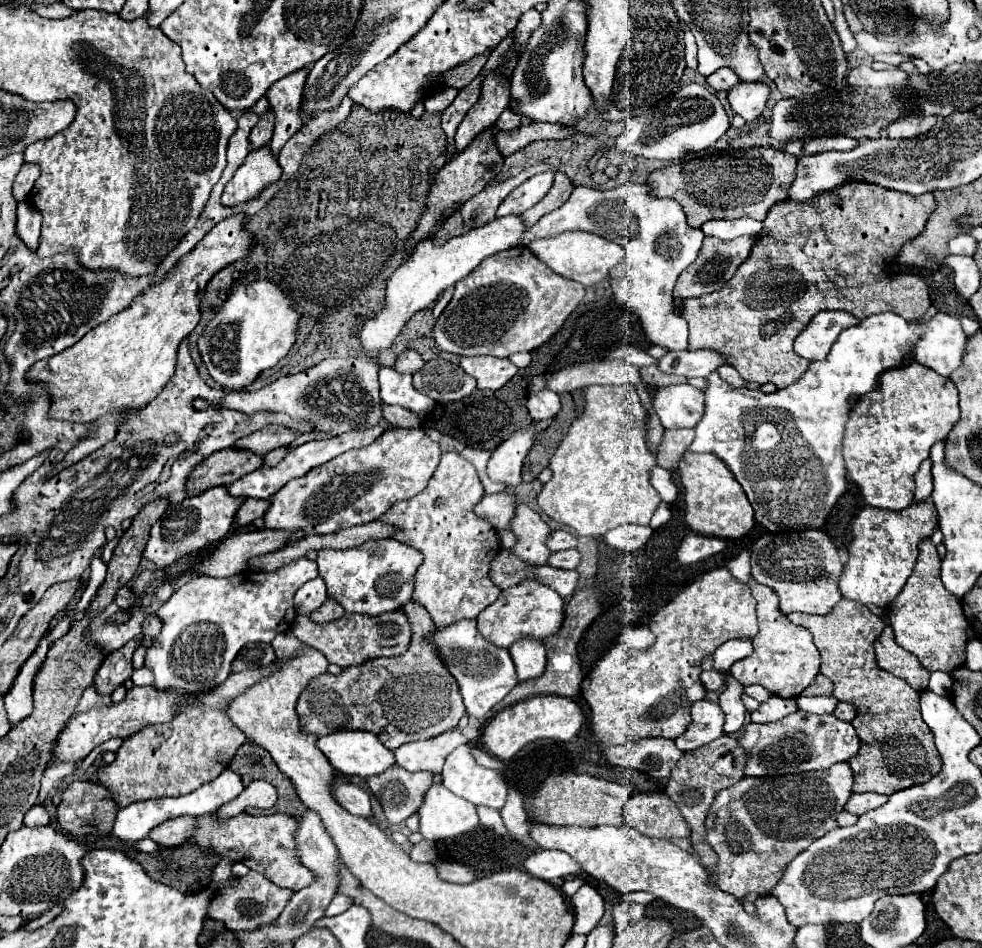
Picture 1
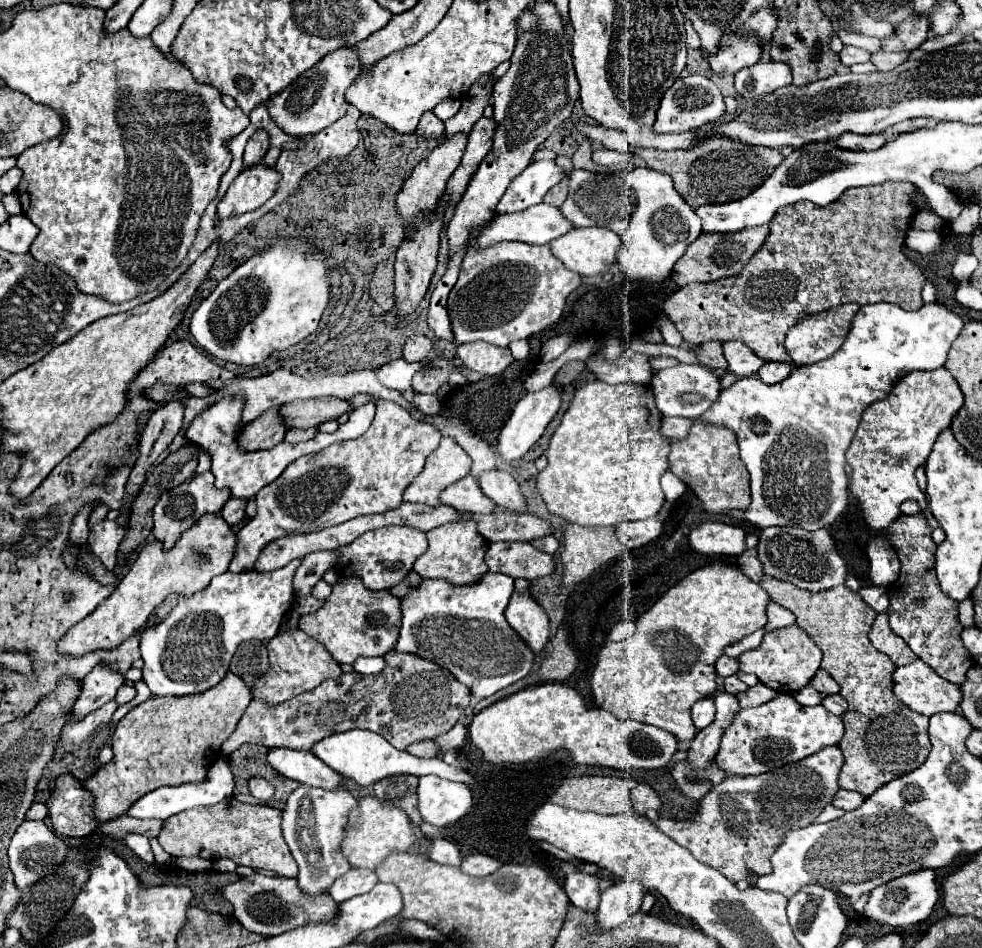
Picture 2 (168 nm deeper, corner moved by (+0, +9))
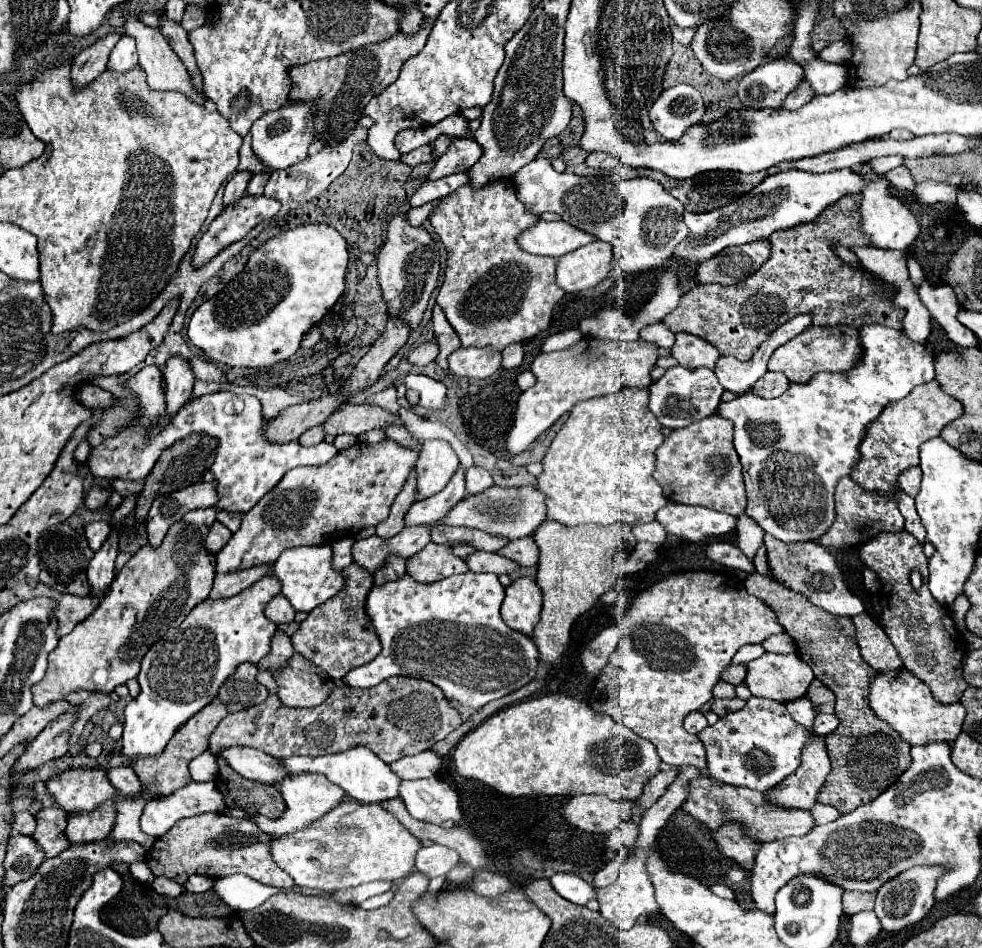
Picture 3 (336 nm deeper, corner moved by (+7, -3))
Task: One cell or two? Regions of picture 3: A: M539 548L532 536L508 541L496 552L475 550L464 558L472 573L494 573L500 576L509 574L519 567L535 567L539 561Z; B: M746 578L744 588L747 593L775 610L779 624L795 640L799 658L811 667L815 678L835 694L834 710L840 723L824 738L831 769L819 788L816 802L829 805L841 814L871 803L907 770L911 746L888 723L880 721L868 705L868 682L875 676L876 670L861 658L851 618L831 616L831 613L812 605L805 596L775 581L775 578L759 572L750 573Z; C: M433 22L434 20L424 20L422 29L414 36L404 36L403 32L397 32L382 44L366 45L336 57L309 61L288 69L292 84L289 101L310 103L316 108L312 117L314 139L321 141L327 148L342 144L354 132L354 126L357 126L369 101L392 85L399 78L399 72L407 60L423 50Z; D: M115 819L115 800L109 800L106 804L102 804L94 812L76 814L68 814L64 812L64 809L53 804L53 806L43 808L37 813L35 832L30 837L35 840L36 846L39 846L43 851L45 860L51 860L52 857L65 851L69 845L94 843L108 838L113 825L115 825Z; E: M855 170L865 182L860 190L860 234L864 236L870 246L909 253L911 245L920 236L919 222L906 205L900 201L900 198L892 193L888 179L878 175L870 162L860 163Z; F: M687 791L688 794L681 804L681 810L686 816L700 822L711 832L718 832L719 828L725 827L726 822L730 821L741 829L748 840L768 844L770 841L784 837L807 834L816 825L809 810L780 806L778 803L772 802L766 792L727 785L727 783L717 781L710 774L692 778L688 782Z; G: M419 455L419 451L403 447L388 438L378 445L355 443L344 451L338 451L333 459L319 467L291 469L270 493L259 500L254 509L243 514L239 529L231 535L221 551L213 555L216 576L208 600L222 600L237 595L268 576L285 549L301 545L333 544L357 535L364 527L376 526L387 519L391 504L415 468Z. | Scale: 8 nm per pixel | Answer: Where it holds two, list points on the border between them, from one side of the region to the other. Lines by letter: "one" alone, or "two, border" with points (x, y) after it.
A: two, border (495, 552), (508, 559), (520, 565)
B: one
C: one
D: two, border (68, 814), (63, 831), (64, 837), (70, 844)
E: one
F: one
G: two, border (271, 569), (260, 566), (230, 573), (216, 574)

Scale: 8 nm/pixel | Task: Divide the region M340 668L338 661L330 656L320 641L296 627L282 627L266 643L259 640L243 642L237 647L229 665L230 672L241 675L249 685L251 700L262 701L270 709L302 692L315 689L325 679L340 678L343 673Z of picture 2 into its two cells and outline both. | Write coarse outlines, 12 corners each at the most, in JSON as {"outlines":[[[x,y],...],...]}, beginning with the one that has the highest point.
{"outlines":[[[282,627],[251,700],[270,709],[340,678],[320,641]],[[243,642],[229,670],[252,686],[269,666],[266,643]]]}

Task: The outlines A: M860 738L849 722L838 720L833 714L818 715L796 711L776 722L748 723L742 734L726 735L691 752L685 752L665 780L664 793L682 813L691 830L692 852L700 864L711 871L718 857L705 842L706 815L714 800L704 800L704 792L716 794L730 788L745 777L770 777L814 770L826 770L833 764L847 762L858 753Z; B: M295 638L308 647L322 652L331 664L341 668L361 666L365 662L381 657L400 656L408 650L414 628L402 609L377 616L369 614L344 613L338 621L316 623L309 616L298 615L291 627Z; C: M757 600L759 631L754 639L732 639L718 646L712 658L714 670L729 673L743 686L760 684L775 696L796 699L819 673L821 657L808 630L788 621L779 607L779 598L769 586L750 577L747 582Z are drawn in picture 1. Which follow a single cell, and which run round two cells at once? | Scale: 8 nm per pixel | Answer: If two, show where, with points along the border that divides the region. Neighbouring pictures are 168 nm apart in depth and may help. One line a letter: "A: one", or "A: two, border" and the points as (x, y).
A: two, border (738, 736), (737, 743), (745, 754), (745, 763), (742, 771), (744, 777)
B: one
C: two, border (753, 639), (751, 652), (739, 659), (729, 669), (729, 672)

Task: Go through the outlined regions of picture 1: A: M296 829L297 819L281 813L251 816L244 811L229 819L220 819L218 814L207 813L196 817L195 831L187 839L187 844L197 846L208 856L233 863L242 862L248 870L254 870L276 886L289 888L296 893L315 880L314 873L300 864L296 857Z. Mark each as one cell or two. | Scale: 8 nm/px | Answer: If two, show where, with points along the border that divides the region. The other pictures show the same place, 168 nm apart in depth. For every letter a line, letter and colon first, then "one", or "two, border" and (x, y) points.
A: one

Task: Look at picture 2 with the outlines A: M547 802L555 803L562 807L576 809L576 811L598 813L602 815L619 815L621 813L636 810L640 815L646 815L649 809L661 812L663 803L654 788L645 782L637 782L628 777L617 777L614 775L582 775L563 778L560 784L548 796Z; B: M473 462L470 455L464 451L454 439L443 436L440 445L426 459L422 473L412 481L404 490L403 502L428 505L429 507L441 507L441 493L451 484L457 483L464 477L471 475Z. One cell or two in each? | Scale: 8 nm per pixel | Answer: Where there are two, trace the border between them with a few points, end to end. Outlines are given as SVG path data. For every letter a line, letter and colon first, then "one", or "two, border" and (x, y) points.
A: two, border (637, 782), (630, 791), (633, 809)
B: one

